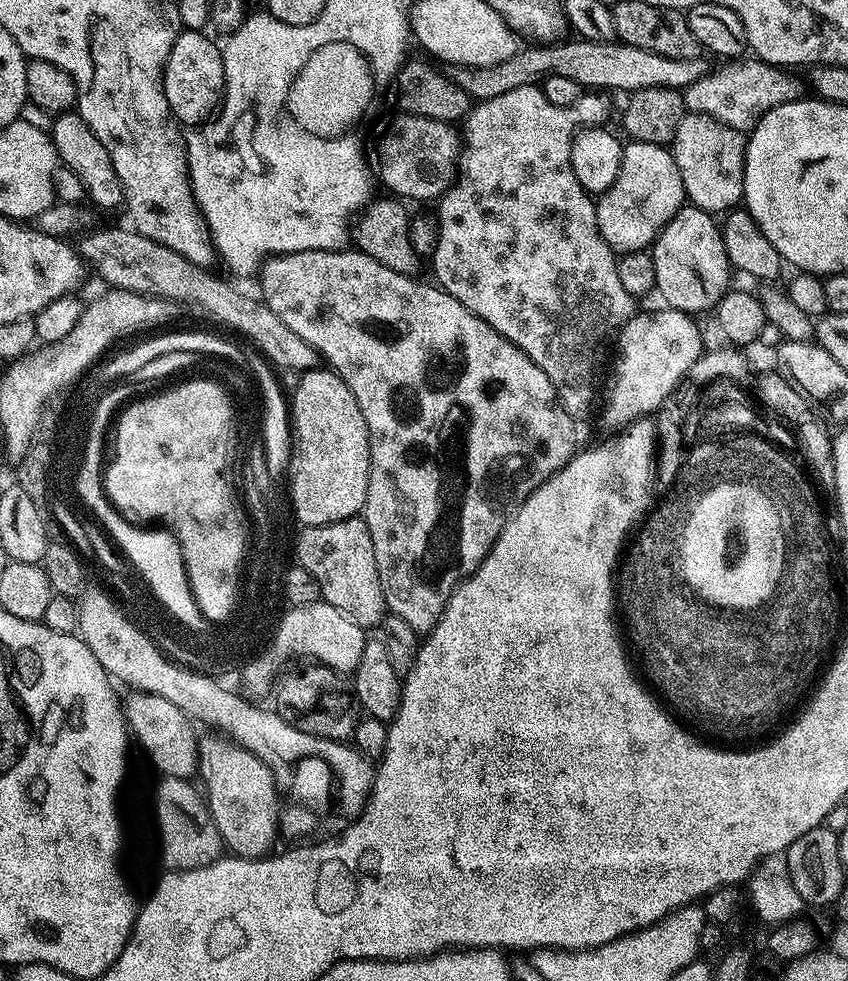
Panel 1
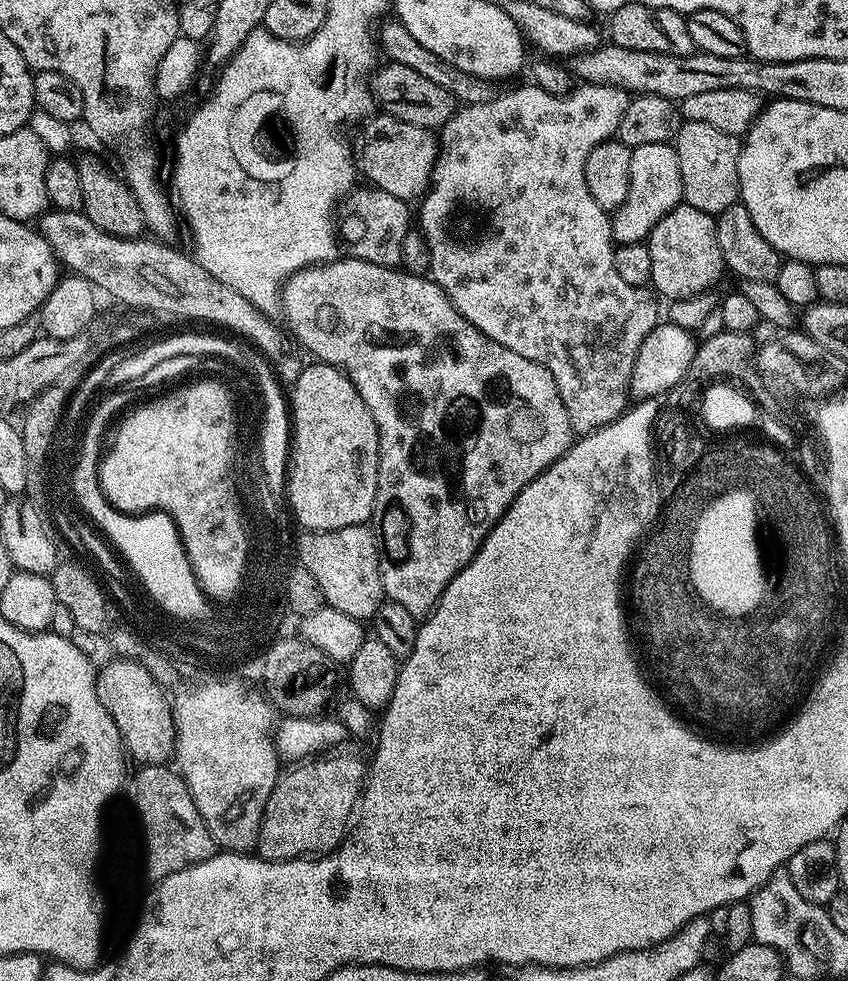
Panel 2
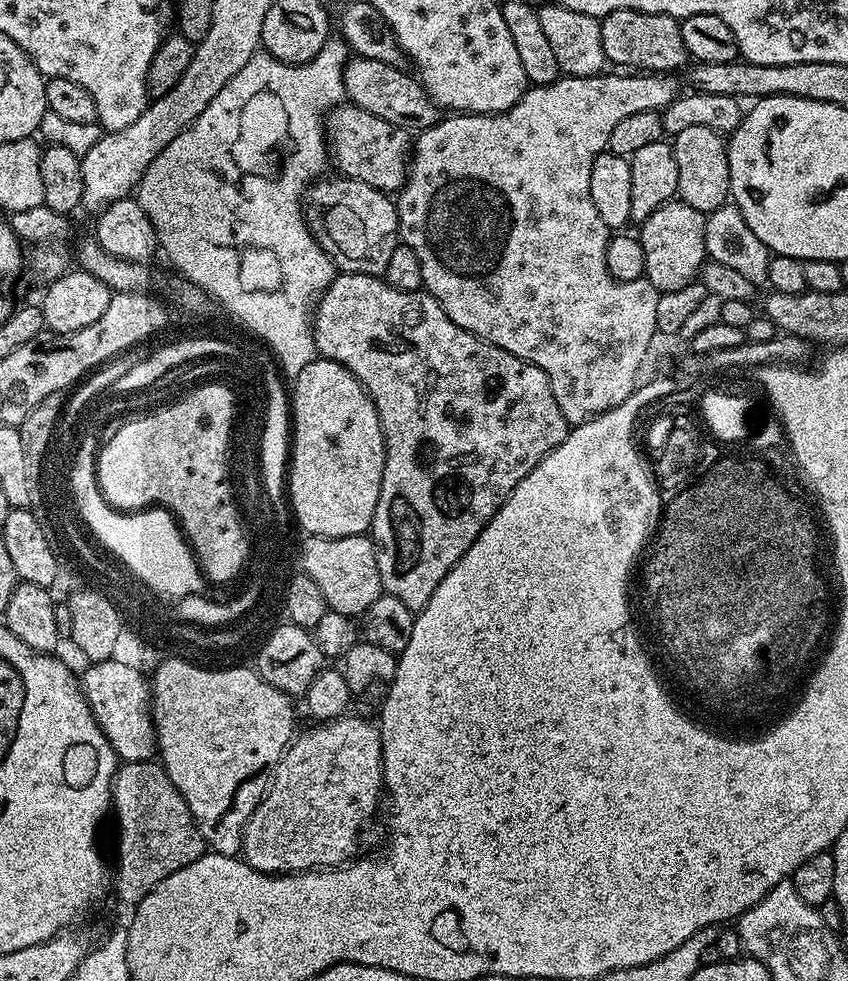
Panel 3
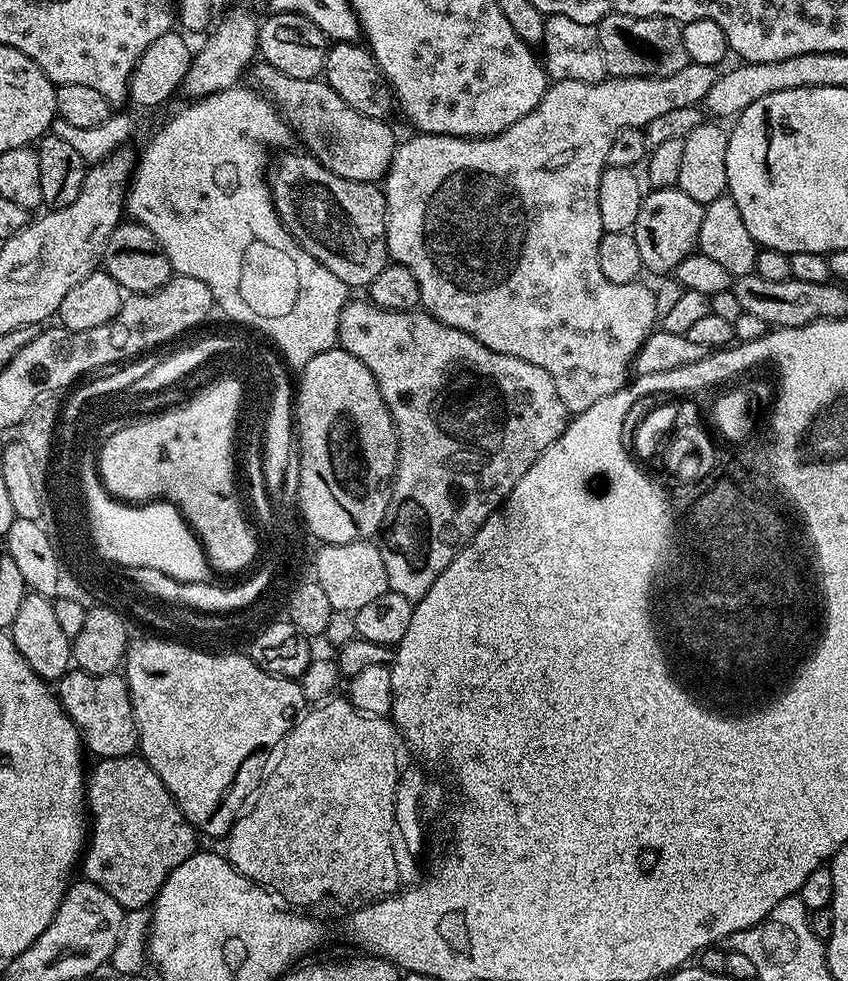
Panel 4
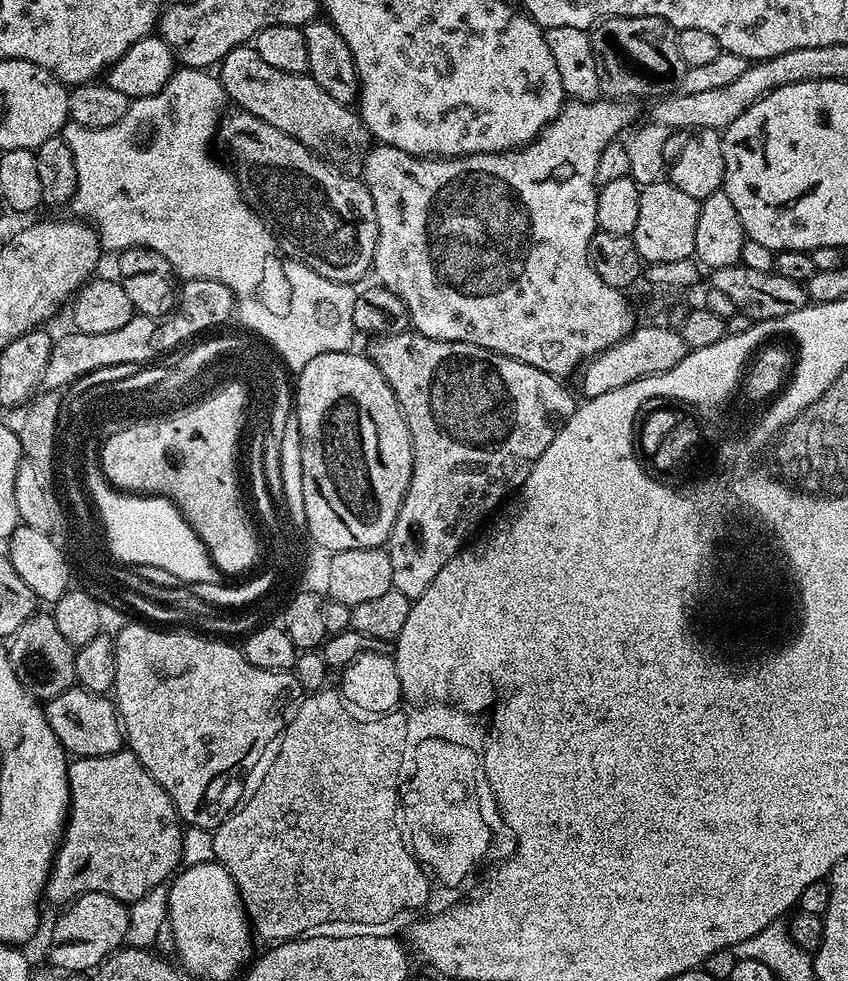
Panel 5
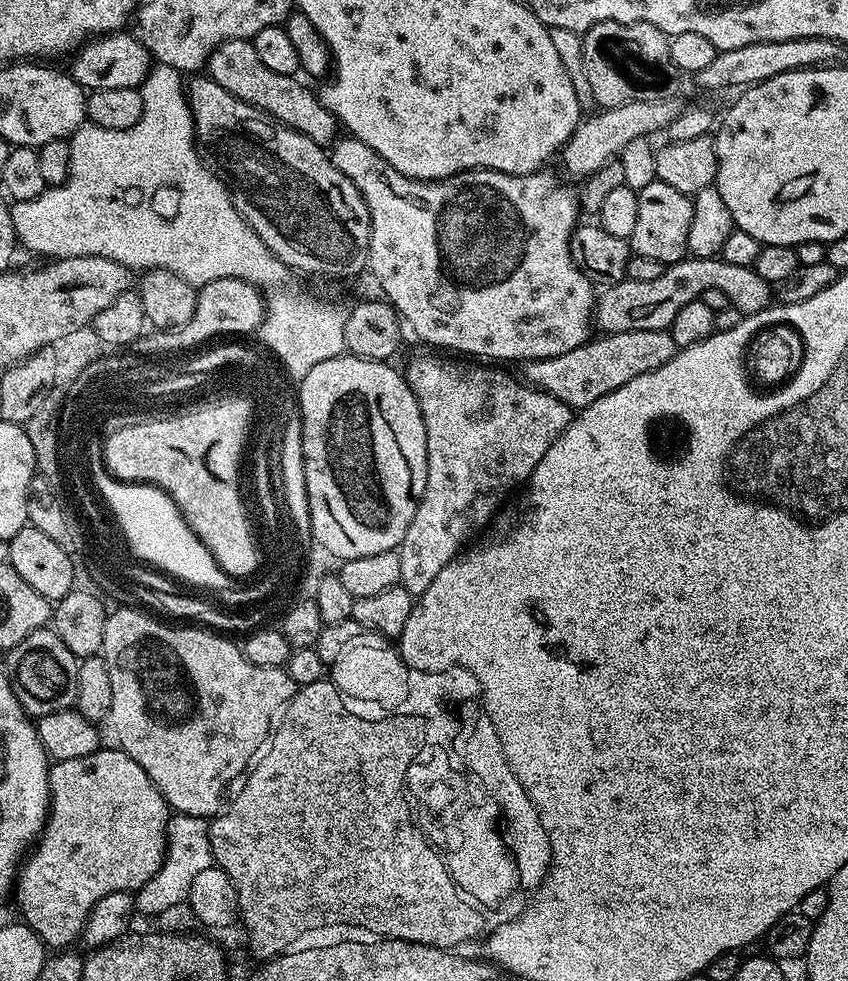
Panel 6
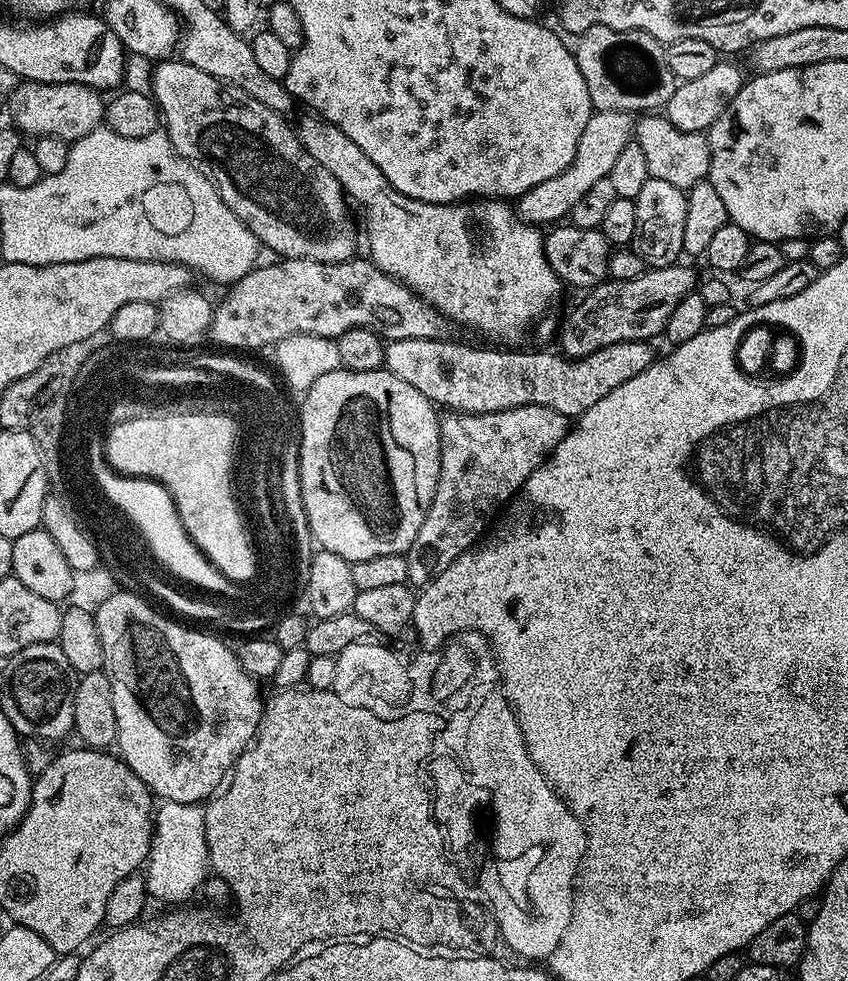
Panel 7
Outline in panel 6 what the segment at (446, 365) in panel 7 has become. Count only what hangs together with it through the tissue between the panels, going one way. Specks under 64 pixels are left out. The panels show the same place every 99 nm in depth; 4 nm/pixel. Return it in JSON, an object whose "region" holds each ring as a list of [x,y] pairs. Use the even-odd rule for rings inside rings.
{"region":[[[666,330],[609,332],[589,338],[582,346],[570,350],[570,354],[527,361],[523,365],[522,376],[533,388],[540,388],[554,398],[566,402],[568,408],[579,410],[618,390],[618,386],[626,386],[626,382],[638,378],[638,374],[646,374],[658,370],[658,366],[666,366],[666,362],[670,362],[677,351],[674,338]]]}

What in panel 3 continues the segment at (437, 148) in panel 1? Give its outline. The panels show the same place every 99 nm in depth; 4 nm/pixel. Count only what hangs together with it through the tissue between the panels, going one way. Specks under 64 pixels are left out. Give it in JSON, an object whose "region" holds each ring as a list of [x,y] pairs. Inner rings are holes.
{"region":[[[348,102],[337,106],[326,117],[326,143],[330,149],[330,160],[340,167],[341,177],[366,182],[379,192],[399,193],[404,187],[406,173],[410,168],[410,136],[394,122],[378,118],[366,110]]]}

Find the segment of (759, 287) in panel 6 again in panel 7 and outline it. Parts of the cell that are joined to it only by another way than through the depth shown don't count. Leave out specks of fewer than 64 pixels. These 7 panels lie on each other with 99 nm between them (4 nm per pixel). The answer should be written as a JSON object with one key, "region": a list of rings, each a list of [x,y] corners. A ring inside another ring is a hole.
{"region":[[[654,268],[645,271],[643,276],[629,280],[613,280],[611,278],[603,284],[596,285],[587,293],[588,296],[564,320],[564,329],[560,332],[559,351],[569,358],[594,354],[594,350],[602,350],[602,346],[614,346],[614,342],[627,340],[651,341],[652,336],[659,337],[663,333],[670,314],[674,314],[674,306],[682,302],[682,298],[689,296],[698,284],[698,275],[692,268]]]}

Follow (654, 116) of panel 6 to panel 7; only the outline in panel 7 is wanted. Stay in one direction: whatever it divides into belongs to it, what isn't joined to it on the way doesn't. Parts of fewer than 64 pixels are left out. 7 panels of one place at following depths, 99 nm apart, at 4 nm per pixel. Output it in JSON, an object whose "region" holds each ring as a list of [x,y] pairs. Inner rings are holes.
{"region":[[[606,110],[605,112],[593,111],[590,122],[586,122],[586,130],[582,130],[582,138],[578,140],[578,150],[574,152],[574,158],[570,162],[570,166],[566,166],[566,170],[562,170],[562,174],[554,174],[554,178],[546,178],[546,182],[538,182],[538,186],[534,186],[529,192],[519,197],[514,204],[516,211],[519,212],[520,217],[527,224],[535,224],[537,226],[545,226],[544,224],[552,226],[565,218],[571,217],[574,205],[582,199],[582,194],[586,194],[586,190],[593,188],[594,182],[602,182],[602,178],[606,178],[610,174],[614,162],[618,159],[618,154],[622,154],[622,150],[626,150],[626,146],[633,143],[633,140],[633,113],[615,112],[614,110]]]}

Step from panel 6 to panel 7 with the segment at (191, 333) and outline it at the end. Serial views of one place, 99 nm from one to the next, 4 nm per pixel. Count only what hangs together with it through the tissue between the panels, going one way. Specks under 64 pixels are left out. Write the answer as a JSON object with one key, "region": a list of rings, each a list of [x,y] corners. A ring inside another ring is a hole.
{"region":[[[283,258],[277,259],[277,264],[264,264],[247,272],[240,280],[235,281],[227,289],[228,292],[224,296],[224,301],[221,304],[217,303],[212,310],[212,325],[208,327],[207,335],[212,336],[212,340],[216,344],[221,344],[221,349],[224,350],[236,350],[232,348],[264,348],[267,346],[275,346],[279,340],[285,340],[288,336],[326,336],[329,338],[335,338],[346,334],[346,330],[354,330],[355,328],[371,328],[372,331],[378,333],[385,341],[401,340],[402,338],[430,338],[431,340],[437,339],[441,335],[440,332],[446,325],[445,317],[441,316],[427,300],[418,292],[412,291],[411,288],[407,288],[396,277],[386,274],[382,269],[373,264],[371,259],[353,258],[342,262],[341,264],[335,264],[334,262],[314,262],[313,260],[303,260],[302,258],[294,258],[293,260],[285,260]]]}

